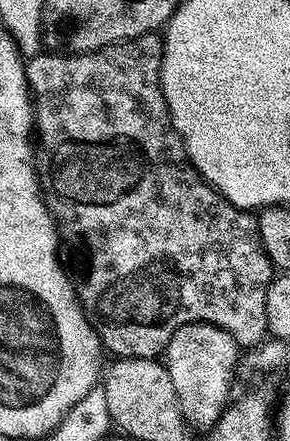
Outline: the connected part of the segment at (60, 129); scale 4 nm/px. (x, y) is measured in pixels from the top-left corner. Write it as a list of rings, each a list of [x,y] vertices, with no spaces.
[[[147,32],[133,40],[111,44],[109,48],[99,48],[97,52],[55,56],[54,53],[44,50],[33,55],[25,63],[24,77],[34,109],[34,163],[36,174],[40,178],[40,194],[58,225],[63,243],[65,240],[68,244],[77,244],[78,247],[92,252],[92,257],[88,260],[88,273],[84,276],[84,285],[79,285],[78,288],[78,299],[85,309],[90,310],[92,329],[98,334],[101,345],[107,351],[109,348],[113,352],[113,357],[155,360],[167,349],[170,338],[174,338],[174,330],[197,322],[225,328],[241,349],[253,349],[263,344],[268,336],[266,294],[274,279],[272,262],[264,247],[260,245],[257,217],[251,211],[236,208],[229,200],[225,200],[216,189],[204,181],[195,166],[189,162],[188,152],[168,116],[168,107],[160,89],[163,49],[163,39],[156,32]]]

